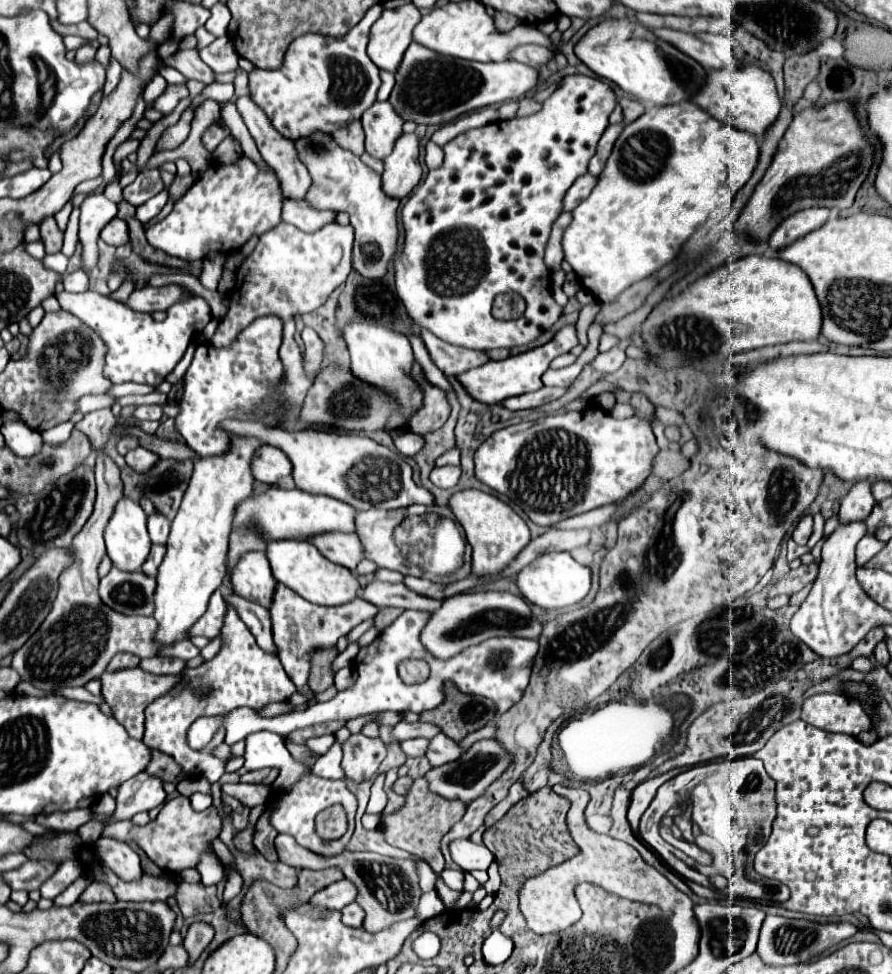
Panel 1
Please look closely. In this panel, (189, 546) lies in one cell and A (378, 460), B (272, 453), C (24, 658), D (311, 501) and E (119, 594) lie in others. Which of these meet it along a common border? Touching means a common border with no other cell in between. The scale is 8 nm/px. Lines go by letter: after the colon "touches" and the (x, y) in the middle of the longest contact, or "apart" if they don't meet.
A: touches (251, 435)
B: touches (250, 464)
C: touches (155, 631)
D: touches (236, 508)
E: touches (154, 596)

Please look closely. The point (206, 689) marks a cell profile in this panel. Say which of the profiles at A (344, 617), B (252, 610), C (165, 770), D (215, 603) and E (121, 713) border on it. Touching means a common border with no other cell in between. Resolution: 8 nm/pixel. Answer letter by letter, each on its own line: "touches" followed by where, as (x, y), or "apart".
A: touches (285, 671)
B: touches (250, 630)
C: touches (172, 759)
D: touches (222, 620)
E: touches (153, 700)

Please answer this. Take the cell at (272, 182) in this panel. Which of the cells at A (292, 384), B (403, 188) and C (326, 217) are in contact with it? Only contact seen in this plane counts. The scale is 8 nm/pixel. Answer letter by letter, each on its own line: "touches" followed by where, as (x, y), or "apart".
A: touches (270, 228)
B: apart
C: touches (281, 209)

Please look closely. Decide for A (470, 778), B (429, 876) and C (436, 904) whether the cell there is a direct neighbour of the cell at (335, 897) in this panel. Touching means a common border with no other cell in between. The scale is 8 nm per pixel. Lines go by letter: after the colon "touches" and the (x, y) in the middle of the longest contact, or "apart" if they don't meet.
A: apart
B: apart
C: apart

